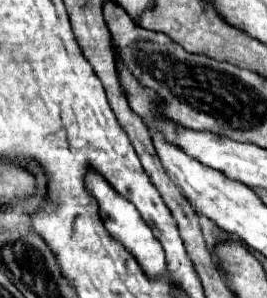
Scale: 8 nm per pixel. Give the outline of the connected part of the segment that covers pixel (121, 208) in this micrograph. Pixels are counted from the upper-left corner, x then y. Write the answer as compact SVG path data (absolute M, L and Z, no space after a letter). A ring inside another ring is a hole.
M89 171L87 177L85 177L85 183L87 183L87 189L95 195L97 203L99 203L99 209L101 209L101 217L103 221L107 223L107 231L123 245L127 247L129 253L133 253L133 257L137 259L137 263L143 267L143 271L149 275L149 277L159 277L159 275L165 275L167 273L167 263L165 263L165 251L163 247L159 245L159 241L153 237L151 233L151 227L141 219L139 211L135 209L135 205L131 201L127 201L125 197L121 199L121 195L109 187L109 183L97 175L95 171Z

